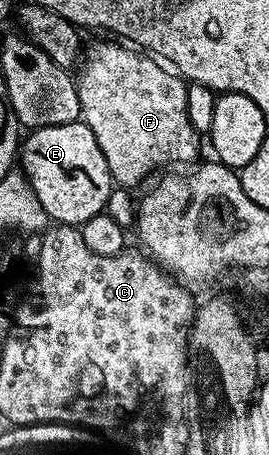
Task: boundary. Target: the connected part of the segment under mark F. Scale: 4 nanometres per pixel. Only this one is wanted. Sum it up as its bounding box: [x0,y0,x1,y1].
[76,40,200,187]

